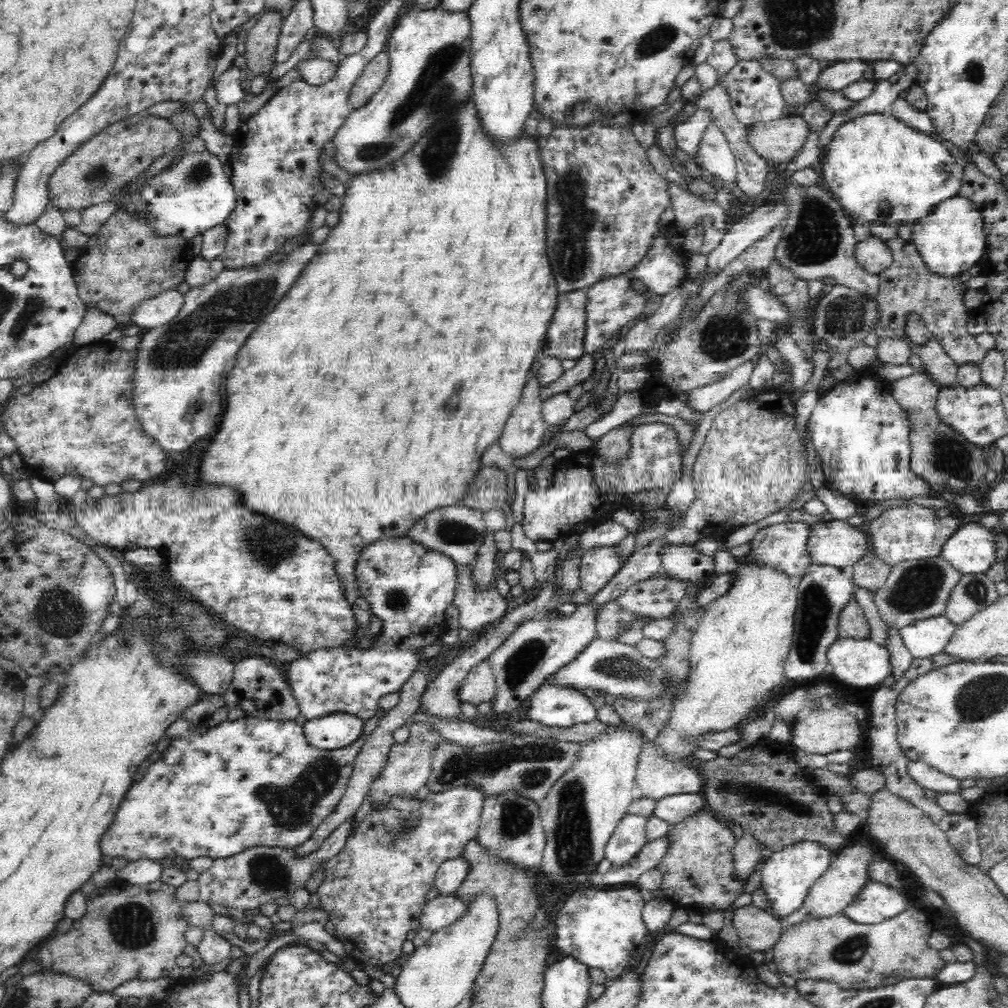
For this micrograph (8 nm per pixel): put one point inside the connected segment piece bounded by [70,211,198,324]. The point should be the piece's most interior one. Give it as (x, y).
(126, 262)

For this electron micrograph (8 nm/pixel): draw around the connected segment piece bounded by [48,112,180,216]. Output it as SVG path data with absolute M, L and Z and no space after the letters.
M139 112L131 117L112 123L98 134L95 134L90 140L83 142L51 174L48 180L50 206L54 206L64 216L64 213L68 210L78 210L82 214L86 208L108 202L108 199L114 198L115 190L118 187L142 174L158 158L173 150L179 141L180 130L175 130L175 126L168 118L160 118L147 112Z

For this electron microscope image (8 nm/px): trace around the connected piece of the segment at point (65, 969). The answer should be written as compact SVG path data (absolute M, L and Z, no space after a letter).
M158 880L136 886L122 882L118 886L108 886L108 890L100 896L98 888L87 896L87 910L84 916L73 921L72 930L66 934L58 934L56 940L50 935L40 952L34 954L34 960L47 971L70 975L79 978L91 986L94 993L111 992L129 980L154 980L168 976L176 965L178 956L184 954L186 948L185 931L188 922L181 914L183 903L175 898L175 887Z

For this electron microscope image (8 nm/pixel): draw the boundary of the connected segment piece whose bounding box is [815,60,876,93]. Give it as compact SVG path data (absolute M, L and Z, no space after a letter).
M848 60L838 61L835 66L828 67L819 74L815 86L824 88L828 93L833 90L842 90L849 84L862 79L862 74L872 68L876 60Z

